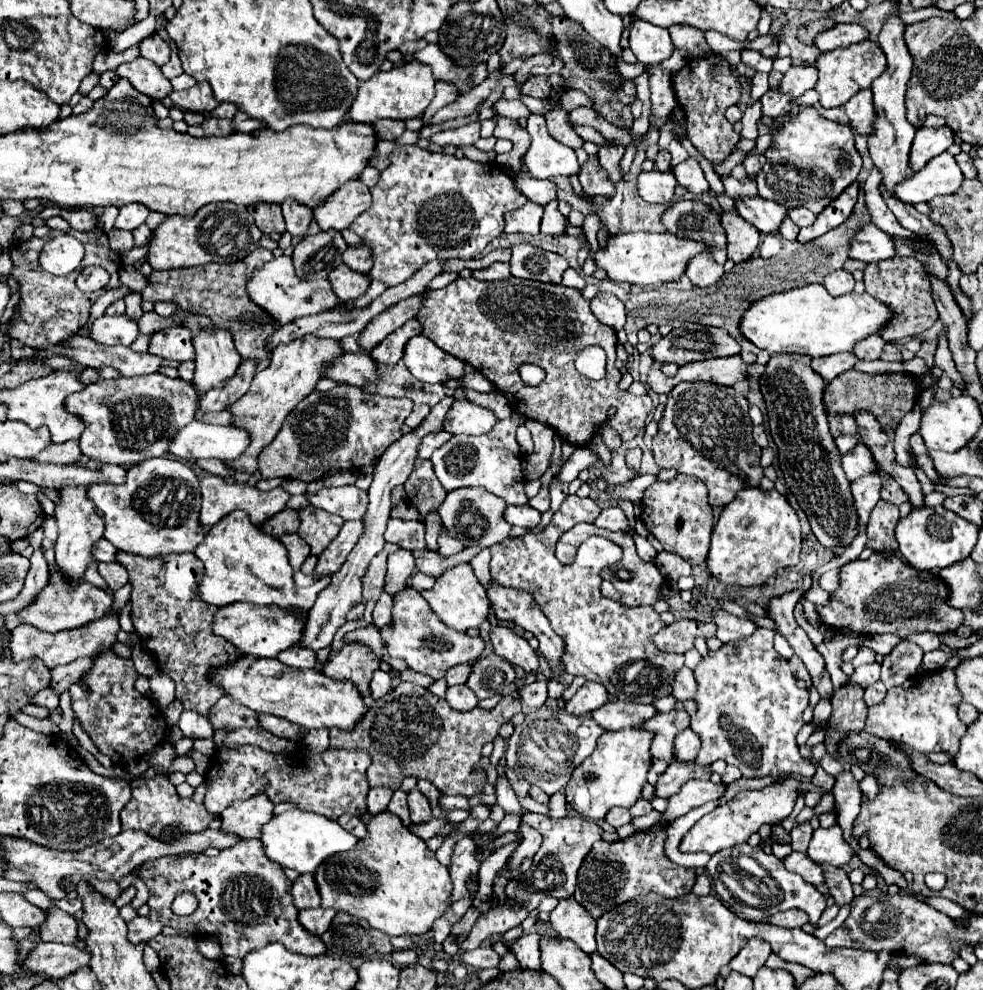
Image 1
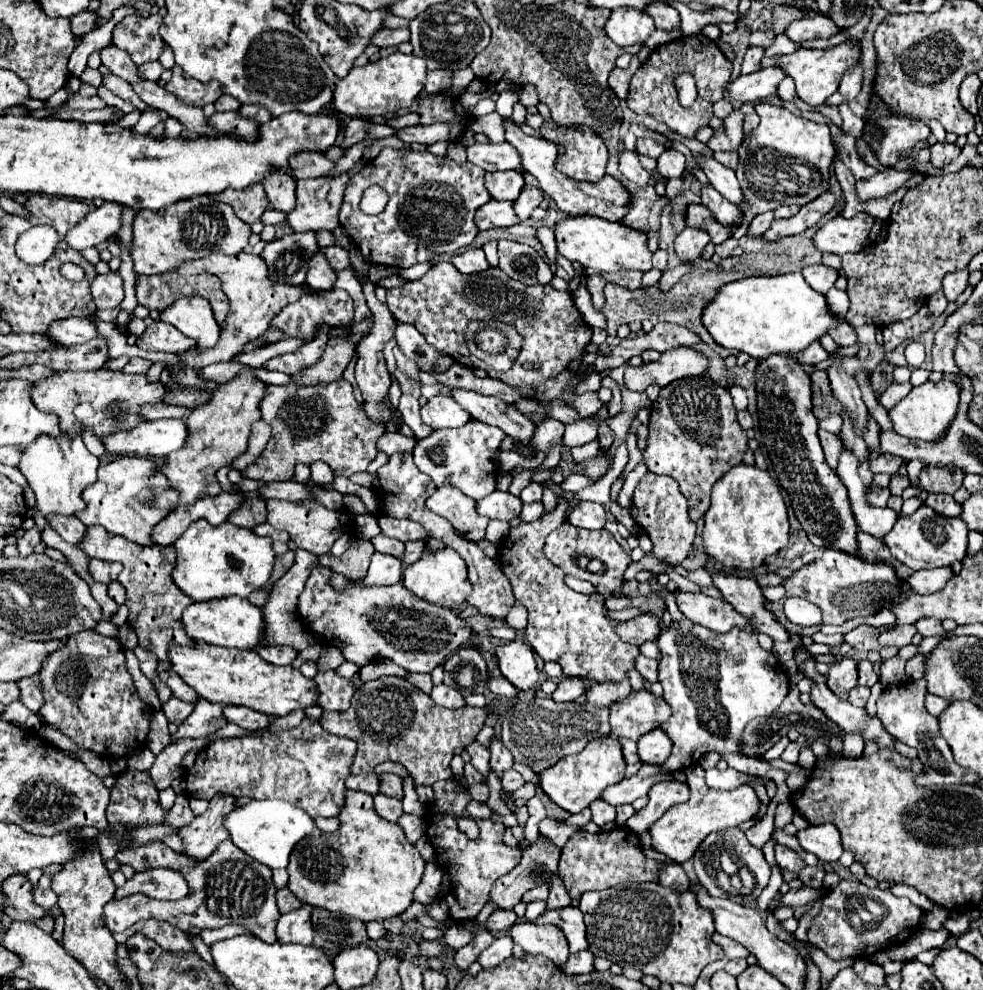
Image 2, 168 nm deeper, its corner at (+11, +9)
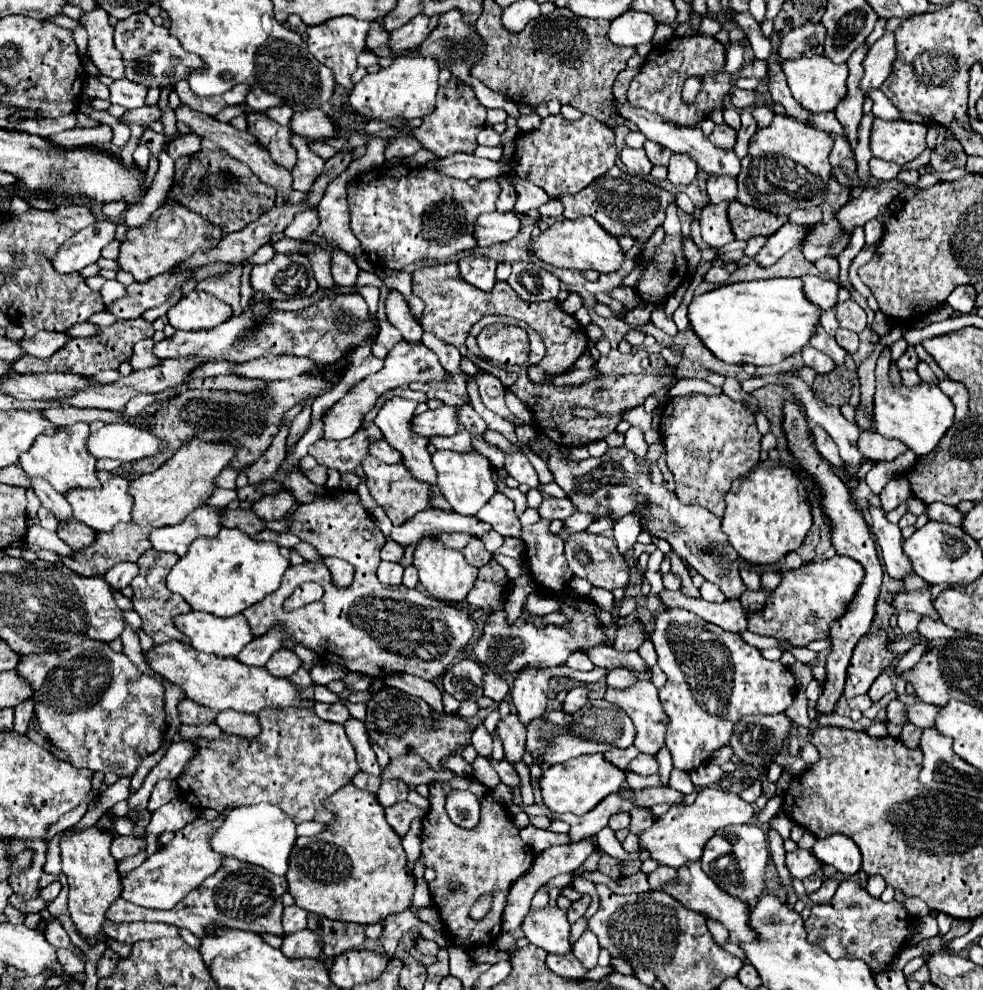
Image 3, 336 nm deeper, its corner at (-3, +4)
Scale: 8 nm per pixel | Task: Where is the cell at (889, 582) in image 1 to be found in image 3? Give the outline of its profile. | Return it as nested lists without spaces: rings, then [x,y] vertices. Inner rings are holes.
[[[838,554],[822,562],[802,564],[796,570],[784,570],[780,586],[766,598],[764,608],[748,614],[748,630],[760,636],[786,640],[792,646],[806,646],[812,640],[828,638],[828,624],[846,612],[860,582],[862,566],[856,560]],[[810,614],[816,616],[814,622],[808,622]]]

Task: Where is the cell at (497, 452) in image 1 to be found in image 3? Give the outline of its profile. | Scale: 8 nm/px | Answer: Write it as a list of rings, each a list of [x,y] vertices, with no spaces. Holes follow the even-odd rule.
[[[438,450],[432,456],[432,462],[438,472],[438,488],[458,514],[476,514],[482,508],[482,504],[486,504],[486,500],[490,500],[490,496],[496,492],[490,462],[478,452],[458,454],[448,450]]]

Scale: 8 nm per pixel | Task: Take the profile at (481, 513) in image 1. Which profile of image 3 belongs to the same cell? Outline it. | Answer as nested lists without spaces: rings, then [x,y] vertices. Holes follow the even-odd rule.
[[[424,510],[414,520],[408,520],[402,526],[394,526],[388,534],[390,540],[402,544],[402,548],[418,542],[426,536],[438,536],[444,532],[466,532],[472,536],[482,536],[490,530],[490,524],[480,522],[474,516],[460,516],[456,512],[442,512],[442,510]]]

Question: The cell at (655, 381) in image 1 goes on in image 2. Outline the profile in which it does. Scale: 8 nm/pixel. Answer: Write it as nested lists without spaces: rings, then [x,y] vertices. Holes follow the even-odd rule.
[[[684,347],[684,351],[672,349],[662,353],[662,357],[656,363],[644,363],[640,367],[628,365],[624,375],[624,385],[630,391],[646,391],[646,387],[652,383],[664,387],[676,377],[704,375],[706,369],[708,369],[708,359],[700,351],[692,347]]]

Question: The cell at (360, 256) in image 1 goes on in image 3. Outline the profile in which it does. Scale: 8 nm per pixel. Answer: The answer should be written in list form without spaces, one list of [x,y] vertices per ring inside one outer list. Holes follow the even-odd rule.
[[[332,252],[332,278],[338,286],[354,286],[358,278],[358,266],[346,252]]]

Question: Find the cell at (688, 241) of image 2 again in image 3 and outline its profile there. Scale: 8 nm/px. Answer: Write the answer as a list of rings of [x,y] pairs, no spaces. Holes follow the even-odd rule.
[[[708,204],[700,212],[700,226],[702,226],[702,238],[712,248],[722,248],[734,240],[728,216],[726,216],[728,204]]]

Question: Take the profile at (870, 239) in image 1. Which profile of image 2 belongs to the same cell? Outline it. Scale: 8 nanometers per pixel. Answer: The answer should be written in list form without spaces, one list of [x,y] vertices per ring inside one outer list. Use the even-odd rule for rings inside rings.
[[[838,215],[816,231],[814,245],[822,253],[858,253],[868,243],[872,223],[874,219],[870,215],[856,215],[852,219],[844,219],[842,215]]]

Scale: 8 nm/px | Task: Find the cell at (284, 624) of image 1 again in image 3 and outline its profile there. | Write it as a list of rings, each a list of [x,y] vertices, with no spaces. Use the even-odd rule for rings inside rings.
[[[188,612],[176,616],[174,624],[188,638],[194,650],[222,658],[238,656],[238,652],[254,640],[242,614],[218,618],[208,612]]]

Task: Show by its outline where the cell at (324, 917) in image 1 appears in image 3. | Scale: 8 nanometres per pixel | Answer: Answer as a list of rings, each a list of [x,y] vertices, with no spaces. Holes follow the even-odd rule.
[[[300,930],[296,934],[284,936],[280,950],[288,958],[320,958],[320,936],[310,930]]]

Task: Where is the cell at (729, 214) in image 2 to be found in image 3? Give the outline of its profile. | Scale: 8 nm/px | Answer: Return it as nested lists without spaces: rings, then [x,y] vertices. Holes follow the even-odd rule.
[[[710,176],[708,178],[708,196],[710,202],[734,202],[736,200],[736,180],[730,176]]]

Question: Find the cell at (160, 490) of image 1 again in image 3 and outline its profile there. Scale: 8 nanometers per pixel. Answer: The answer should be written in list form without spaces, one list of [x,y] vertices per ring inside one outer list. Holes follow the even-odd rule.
[[[98,470],[98,480],[100,480],[100,488],[74,488],[66,492],[66,500],[72,506],[76,522],[82,522],[98,532],[110,532],[110,528],[114,528],[116,524],[130,520],[134,502],[132,496],[128,494],[128,482],[122,476]]]

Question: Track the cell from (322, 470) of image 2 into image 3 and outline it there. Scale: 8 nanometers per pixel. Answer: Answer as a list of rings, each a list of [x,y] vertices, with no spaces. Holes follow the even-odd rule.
[[[316,466],[316,468],[312,468],[312,470],[302,470],[304,474],[306,474],[306,478],[310,480],[310,482],[314,482],[316,486],[324,486],[326,484],[326,466]]]

